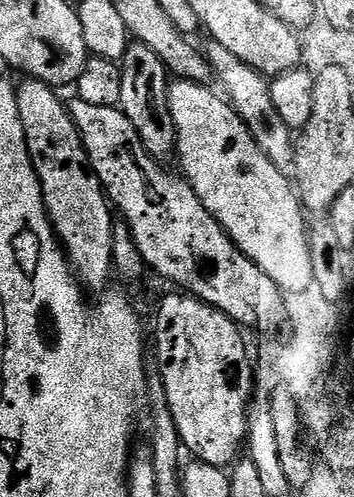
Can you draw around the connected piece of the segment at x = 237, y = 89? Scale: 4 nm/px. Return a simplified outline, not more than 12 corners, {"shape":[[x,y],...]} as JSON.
{"shape":[[210,41],[204,56],[256,145],[281,171],[295,136],[267,76]]}

